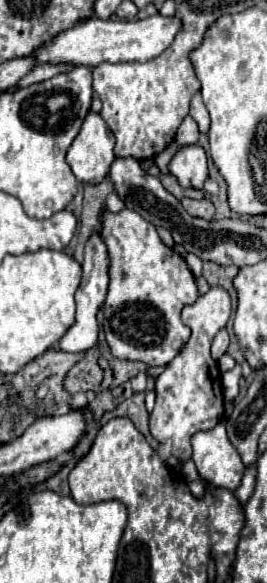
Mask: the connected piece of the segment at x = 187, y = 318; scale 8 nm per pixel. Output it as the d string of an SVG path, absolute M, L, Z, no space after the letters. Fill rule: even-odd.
M210 287L210 291L200 295L196 303L186 305L182 309L182 321L186 327L190 327L192 335L174 361L170 361L156 379L156 407L150 415L150 431L158 443L170 443L172 455L182 463L192 459L192 435L204 429L212 429L224 417L222 379L218 363L210 355L210 343L214 335L226 325L230 309L230 297L222 287Z

